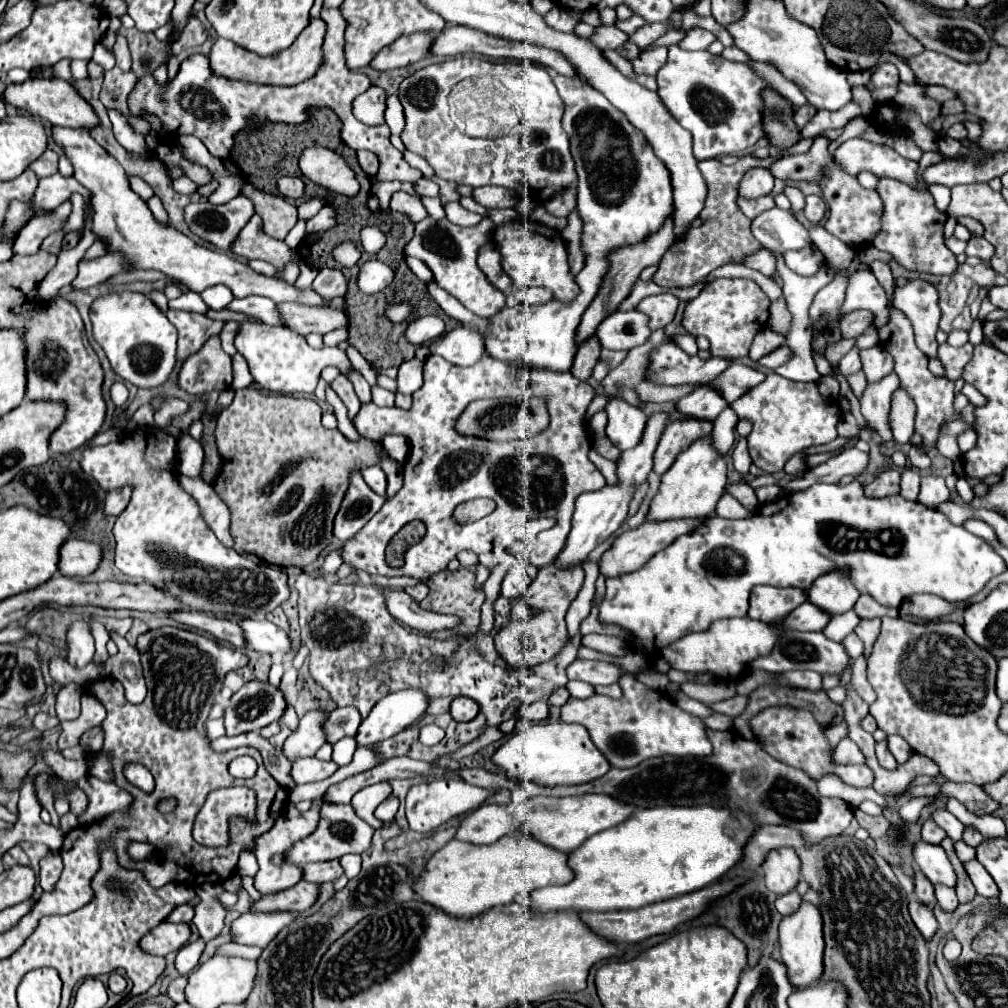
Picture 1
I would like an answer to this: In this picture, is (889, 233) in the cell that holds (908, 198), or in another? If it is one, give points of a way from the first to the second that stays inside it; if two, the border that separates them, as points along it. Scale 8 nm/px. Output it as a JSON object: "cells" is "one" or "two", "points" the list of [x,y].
{"cells":"one","points":[[901,227]]}

